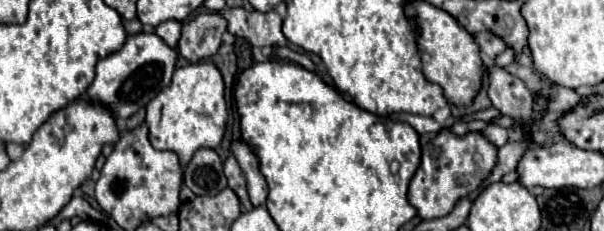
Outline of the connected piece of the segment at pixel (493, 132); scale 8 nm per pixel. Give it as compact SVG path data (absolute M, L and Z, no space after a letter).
M489 125L483 135L487 135L489 143L495 143L495 147L503 147L507 143L507 129L499 127L499 125Z

